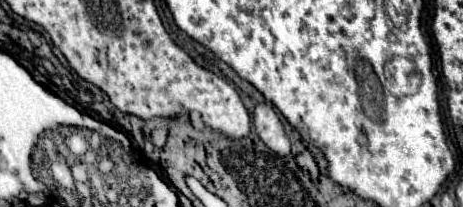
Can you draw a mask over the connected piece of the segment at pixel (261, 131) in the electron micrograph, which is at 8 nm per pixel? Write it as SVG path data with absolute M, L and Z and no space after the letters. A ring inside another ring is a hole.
M258 103L254 109L254 131L258 137L278 155L290 155L290 141L284 133L284 127L272 107L266 103Z

